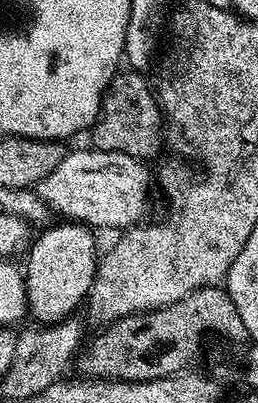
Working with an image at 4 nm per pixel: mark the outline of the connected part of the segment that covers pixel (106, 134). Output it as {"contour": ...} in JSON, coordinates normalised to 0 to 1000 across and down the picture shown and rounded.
{"contour":[[[519,174],[465,176],[434,194],[415,216],[415,231],[399,236],[399,258],[384,266],[384,290],[368,295],[360,315],[349,320],[349,355],[372,367],[411,377],[465,377],[523,387],[535,397],[581,400],[581,387],[601,387],[616,377],[616,365],[640,357],[640,290],[605,231],[570,211],[566,186],[543,184]]]}

